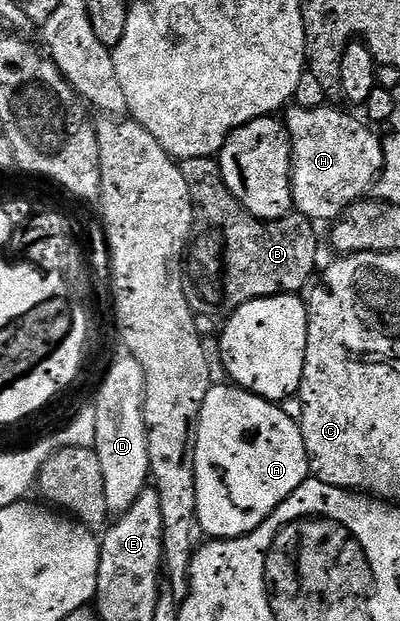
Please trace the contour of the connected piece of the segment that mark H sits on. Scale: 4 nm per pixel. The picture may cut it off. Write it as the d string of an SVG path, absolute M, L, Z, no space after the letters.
M293 105L284 112L283 122L293 150L293 206L296 214L306 215L314 221L336 221L351 204L370 194L384 168L382 136L376 135L372 126L358 119L345 111L336 111L331 105L319 108Z

